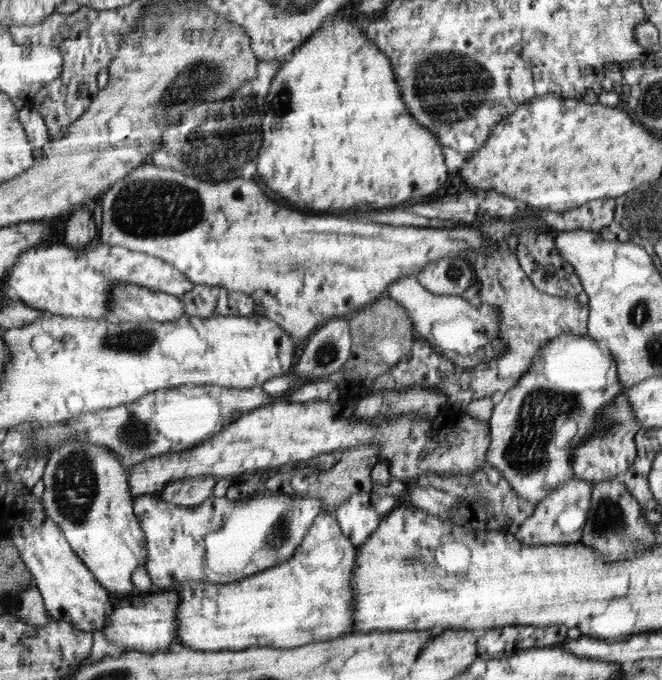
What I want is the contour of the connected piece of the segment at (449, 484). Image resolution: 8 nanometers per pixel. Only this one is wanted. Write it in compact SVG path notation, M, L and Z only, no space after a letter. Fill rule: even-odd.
M488 461L482 463L476 471L470 475L442 475L440 473L433 473L432 471L426 473L422 472L420 478L418 478L418 485L433 485L436 489L442 489L442 491L453 494L458 497L460 495L466 494L466 496L476 497L480 503L488 505L488 513L502 519L502 517L512 517L514 519L514 525L518 528L526 518L530 518L534 514L534 508L536 504L528 501L525 497L520 497L516 495L516 491L512 489L512 485L506 482L506 478L502 476L502 472L496 469L492 463ZM488 499L488 502L486 502Z

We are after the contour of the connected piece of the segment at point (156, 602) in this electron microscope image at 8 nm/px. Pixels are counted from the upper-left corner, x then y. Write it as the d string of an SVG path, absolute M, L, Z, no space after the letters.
M157 590L154 593L133 597L116 596L115 602L114 609L110 611L109 618L101 629L106 640L121 644L126 650L138 652L168 652L176 648L180 598L172 590Z

